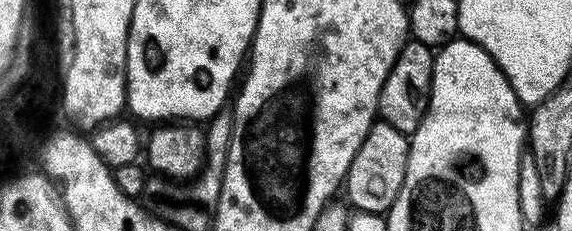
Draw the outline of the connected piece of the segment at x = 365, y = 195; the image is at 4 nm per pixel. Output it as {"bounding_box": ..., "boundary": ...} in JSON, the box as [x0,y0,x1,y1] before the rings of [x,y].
{"bounding_box":[346,122,409,214],"boundary":[[[383,122],[370,126],[362,146],[358,146],[358,154],[354,154],[354,162],[350,162],[350,170],[346,177],[349,200],[347,203],[356,212],[384,214],[392,207],[394,198],[398,198],[398,186],[402,186],[406,178],[409,143],[409,137],[394,130],[394,126]]]}

